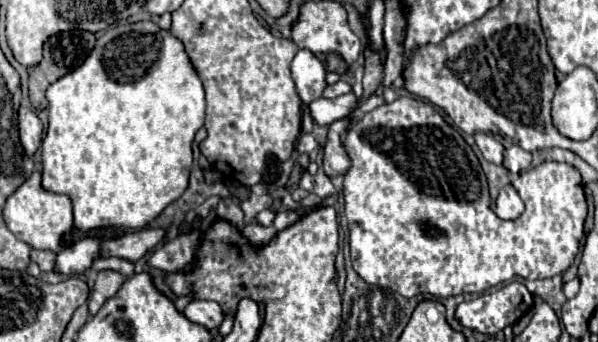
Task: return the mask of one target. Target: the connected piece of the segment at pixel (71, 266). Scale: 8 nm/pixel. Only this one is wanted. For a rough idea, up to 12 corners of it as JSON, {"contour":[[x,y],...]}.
{"contour":[[82,239],[56,255],[54,273],[84,273],[98,239]]}

